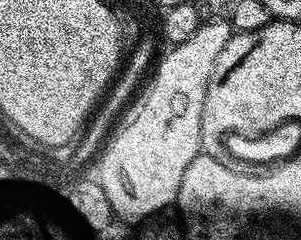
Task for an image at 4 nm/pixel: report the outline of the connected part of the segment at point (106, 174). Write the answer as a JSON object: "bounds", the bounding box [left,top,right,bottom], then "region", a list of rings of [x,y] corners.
{"bounds":[98,17,233,218],"region":[[[226,17],[215,18],[212,22],[204,21],[197,28],[197,32],[189,36],[189,40],[174,43],[168,49],[171,51],[163,59],[162,57],[158,59],[153,73],[146,79],[147,91],[143,90],[123,110],[113,133],[106,139],[101,157],[98,159],[98,162],[100,161],[98,173],[101,175],[105,192],[109,192],[112,211],[119,213],[120,210],[131,218],[147,218],[150,214],[157,213],[162,206],[167,206],[170,202],[174,203],[178,199],[181,176],[185,168],[193,164],[193,160],[204,145],[201,112],[205,104],[209,76],[213,72],[213,64],[217,64],[217,56],[221,56],[221,48],[225,48],[232,33],[233,27]]]}

